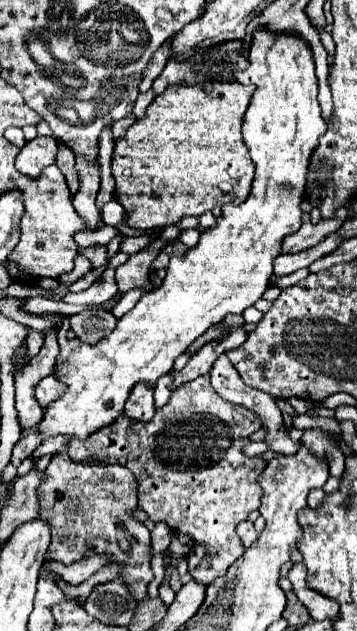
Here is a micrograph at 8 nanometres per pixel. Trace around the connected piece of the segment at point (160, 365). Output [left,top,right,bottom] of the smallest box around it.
[39,27,325,439]

